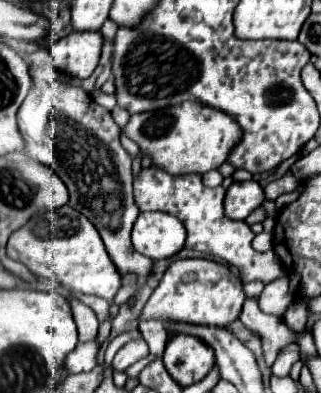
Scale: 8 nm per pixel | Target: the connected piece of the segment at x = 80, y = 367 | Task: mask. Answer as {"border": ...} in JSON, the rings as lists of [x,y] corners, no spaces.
{"border":[[[98,339],[94,341],[86,341],[86,343],[78,343],[74,351],[70,351],[64,359],[64,369],[66,373],[88,373],[90,369],[94,369],[98,365],[98,351],[100,351],[100,343]]]}

